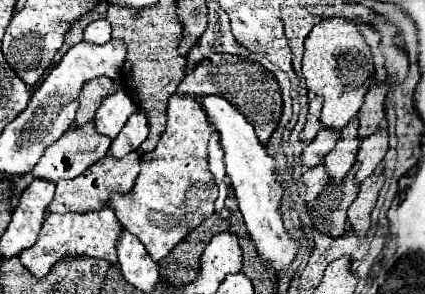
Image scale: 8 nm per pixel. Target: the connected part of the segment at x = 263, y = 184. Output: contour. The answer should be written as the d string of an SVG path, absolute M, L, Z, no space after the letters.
M206 96L202 104L204 104L206 114L214 120L214 126L220 132L226 174L232 180L234 196L238 200L244 222L248 226L248 234L254 240L256 252L262 258L262 264L270 268L276 276L280 276L282 272L290 268L300 246L288 236L282 214L280 214L284 188L276 178L276 162L274 158L266 154L264 146L254 134L254 128L244 120L244 116L228 100L224 100L222 96Z

